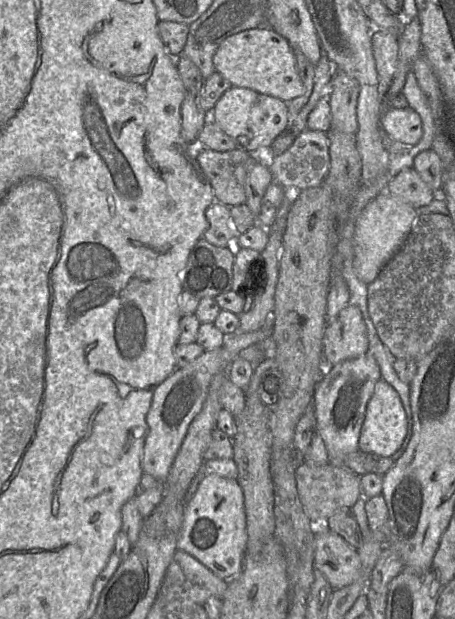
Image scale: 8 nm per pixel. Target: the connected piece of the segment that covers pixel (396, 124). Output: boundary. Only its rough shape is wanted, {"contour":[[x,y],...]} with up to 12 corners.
{"contour":[[409,106],[387,108],[381,128],[392,139],[415,145],[420,116]]}

